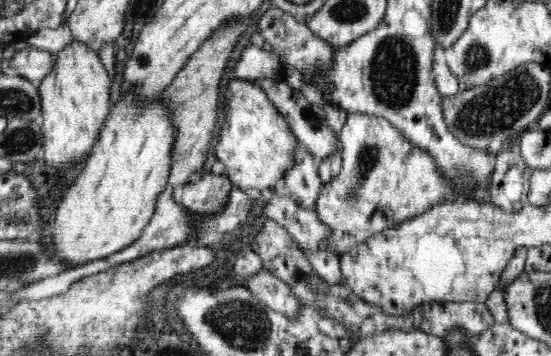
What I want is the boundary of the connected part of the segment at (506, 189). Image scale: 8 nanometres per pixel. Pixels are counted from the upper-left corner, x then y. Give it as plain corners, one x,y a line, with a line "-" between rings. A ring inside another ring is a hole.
518,137
497,152
494,174
491,175
491,203
504,211
521,210
527,203
531,169
526,166

